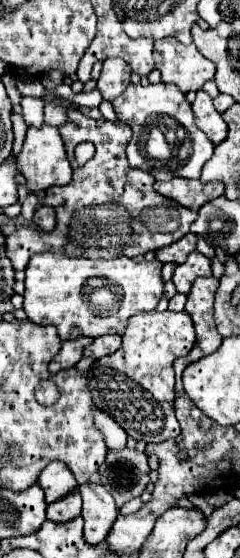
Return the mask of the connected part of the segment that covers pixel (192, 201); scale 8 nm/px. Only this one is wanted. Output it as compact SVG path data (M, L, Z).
M173 178L167 182L155 182L155 190L161 196L173 198L175 202L179 202L181 206L185 206L189 210L199 210L205 202L223 196L221 182L201 184L199 180L187 180L187 178Z

